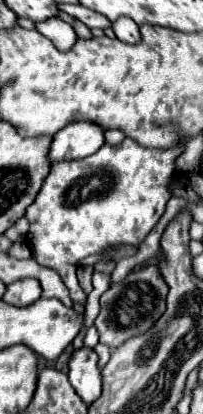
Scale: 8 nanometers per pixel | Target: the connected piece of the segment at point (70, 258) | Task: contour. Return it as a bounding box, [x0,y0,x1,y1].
[25,137,185,303]

